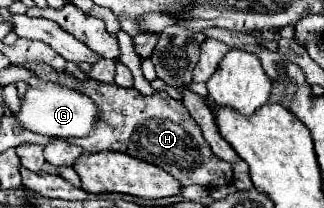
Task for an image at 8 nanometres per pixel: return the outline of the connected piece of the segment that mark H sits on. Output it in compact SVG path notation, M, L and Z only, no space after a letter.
M20 63L20 67L28 69L36 79L42 81L52 81L52 83L60 83L66 85L70 89L78 89L80 93L92 97L92 101L96 103L96 107L100 109L100 117L96 121L96 129L92 129L92 133L88 133L88 137L66 137L66 141L70 145L78 145L82 147L86 153L98 153L98 151L120 151L126 155L132 155L136 159L142 159L146 163L154 163L158 167L162 167L164 171L168 171L172 177L176 177L182 185L202 185L202 187L222 187L222 185L230 185L232 183L232 165L228 165L226 161L218 159L212 151L210 145L204 141L202 131L198 127L198 123L190 117L188 109L180 103L168 97L166 91L158 91L152 97L144 97L140 95L136 89L124 89L118 85L108 85L108 83L98 83L98 81L80 81L76 77L66 77L62 71L56 71L52 65L46 63Z

